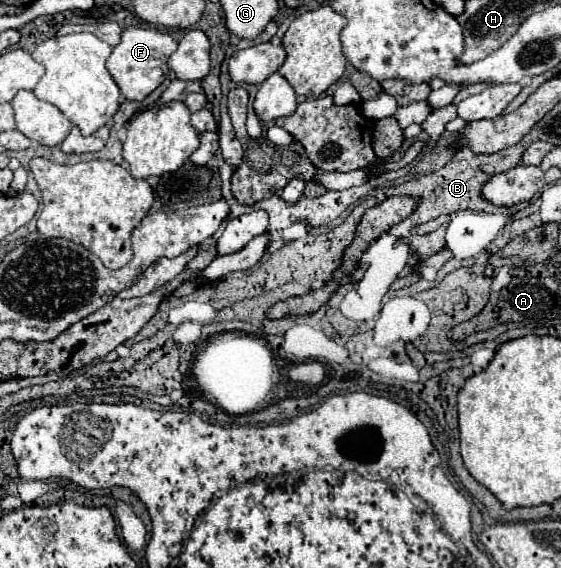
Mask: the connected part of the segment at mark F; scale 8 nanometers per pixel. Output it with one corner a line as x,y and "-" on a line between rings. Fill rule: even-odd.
130,26
122,32
120,44
116,44
112,48
112,54
106,62
108,72
112,74
114,82
120,88
120,94
126,100
144,100
152,90
156,90
164,78
170,74
168,70
168,58
170,54
176,50
176,42
172,36
154,30
154,28
138,28
138,26

